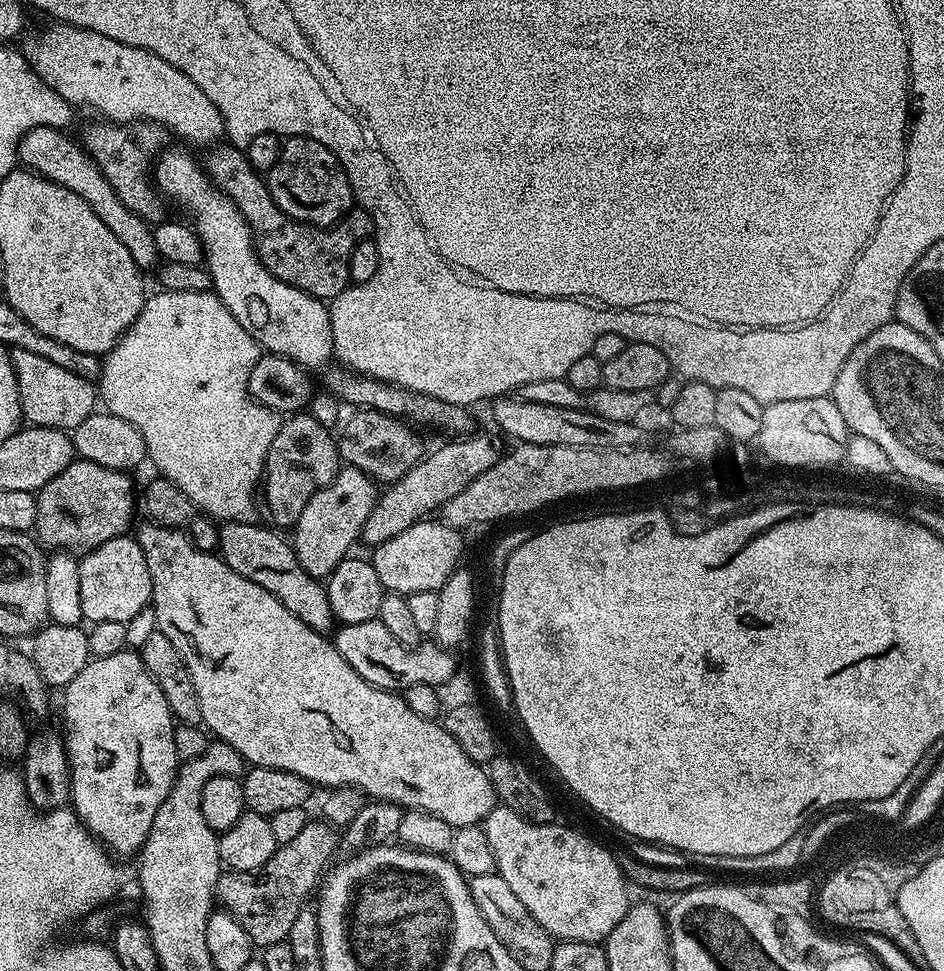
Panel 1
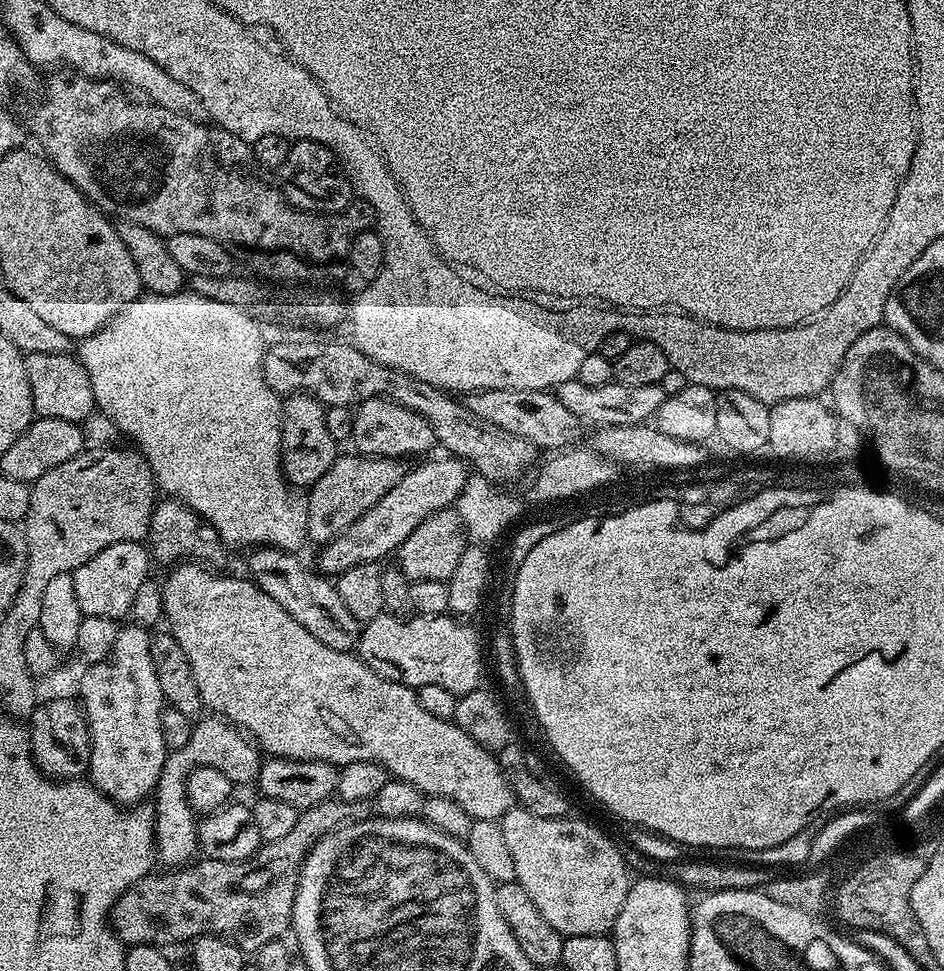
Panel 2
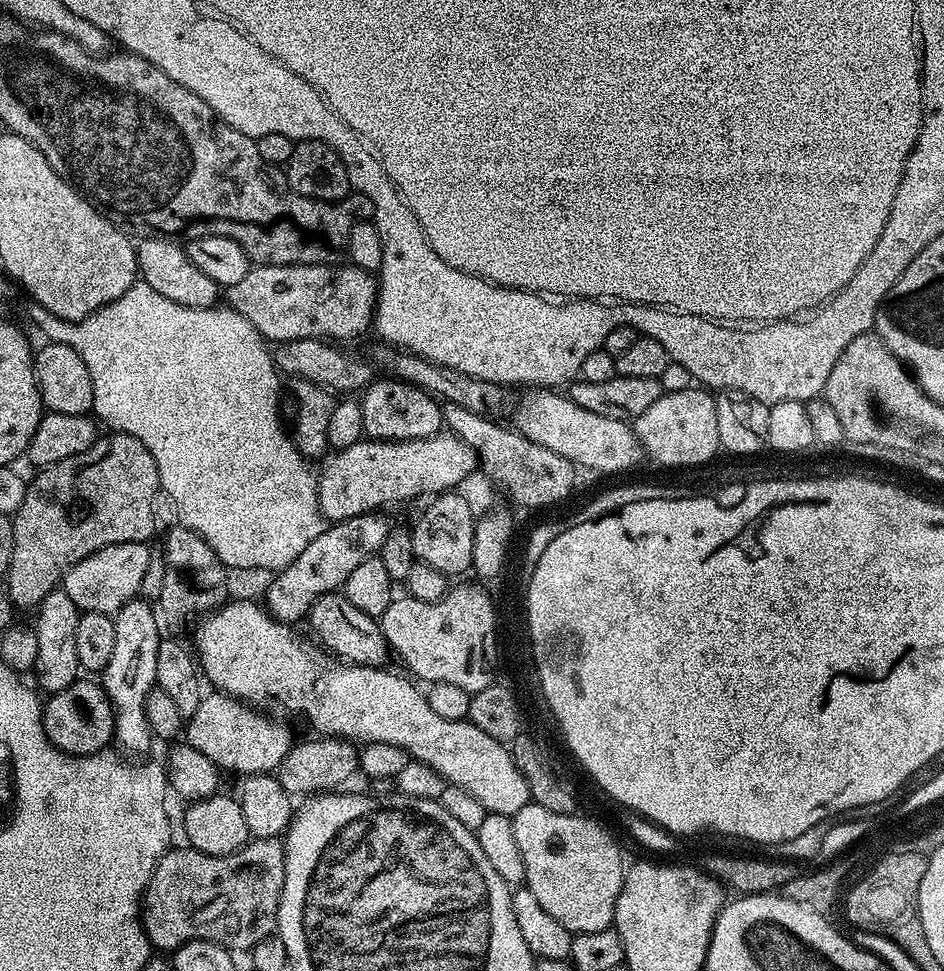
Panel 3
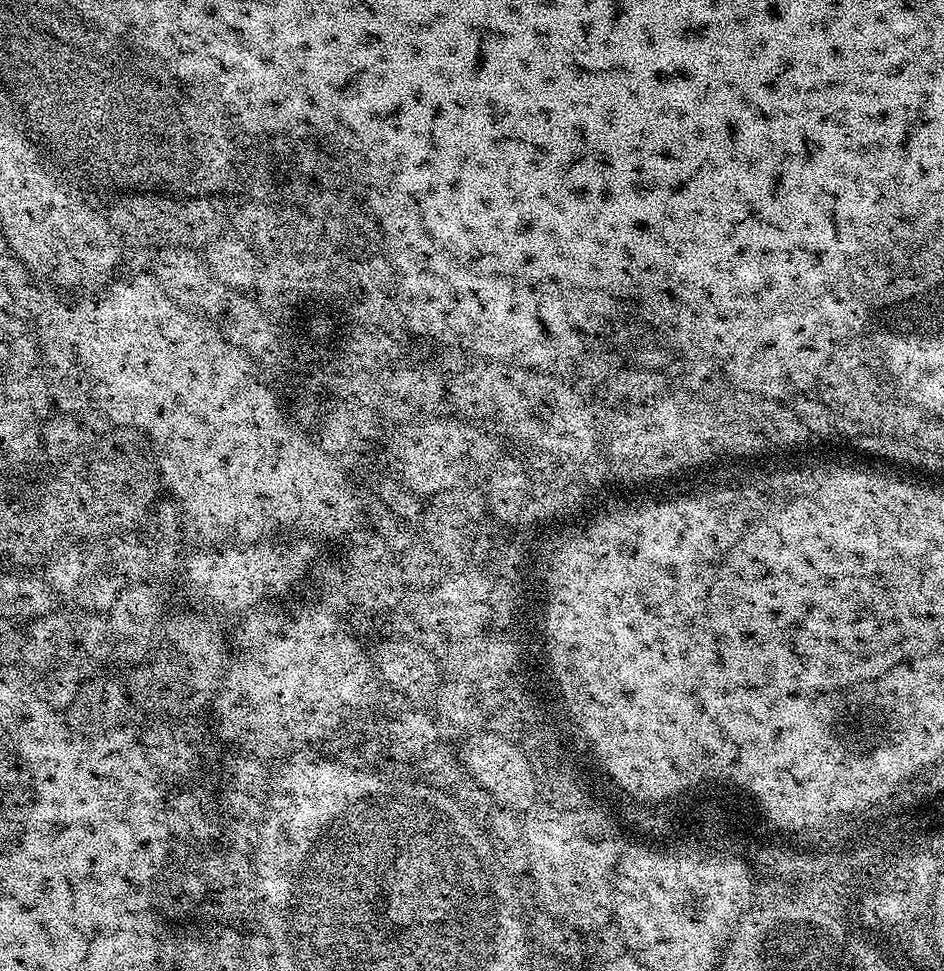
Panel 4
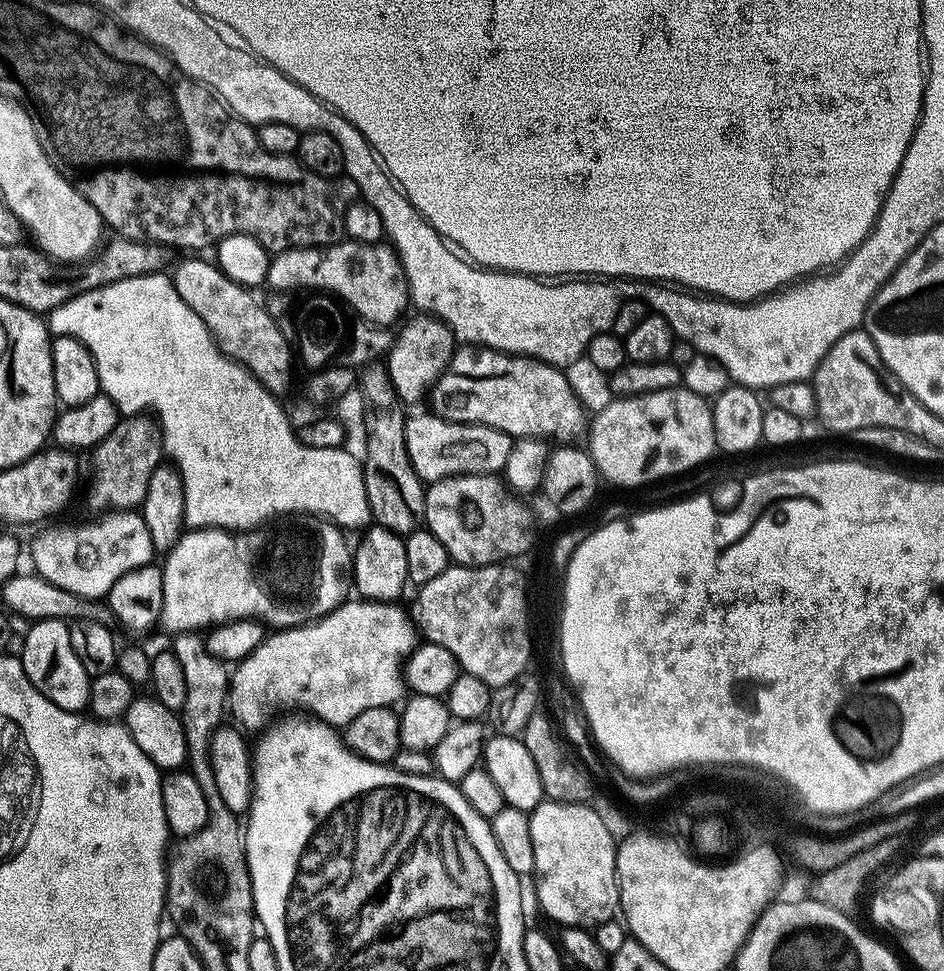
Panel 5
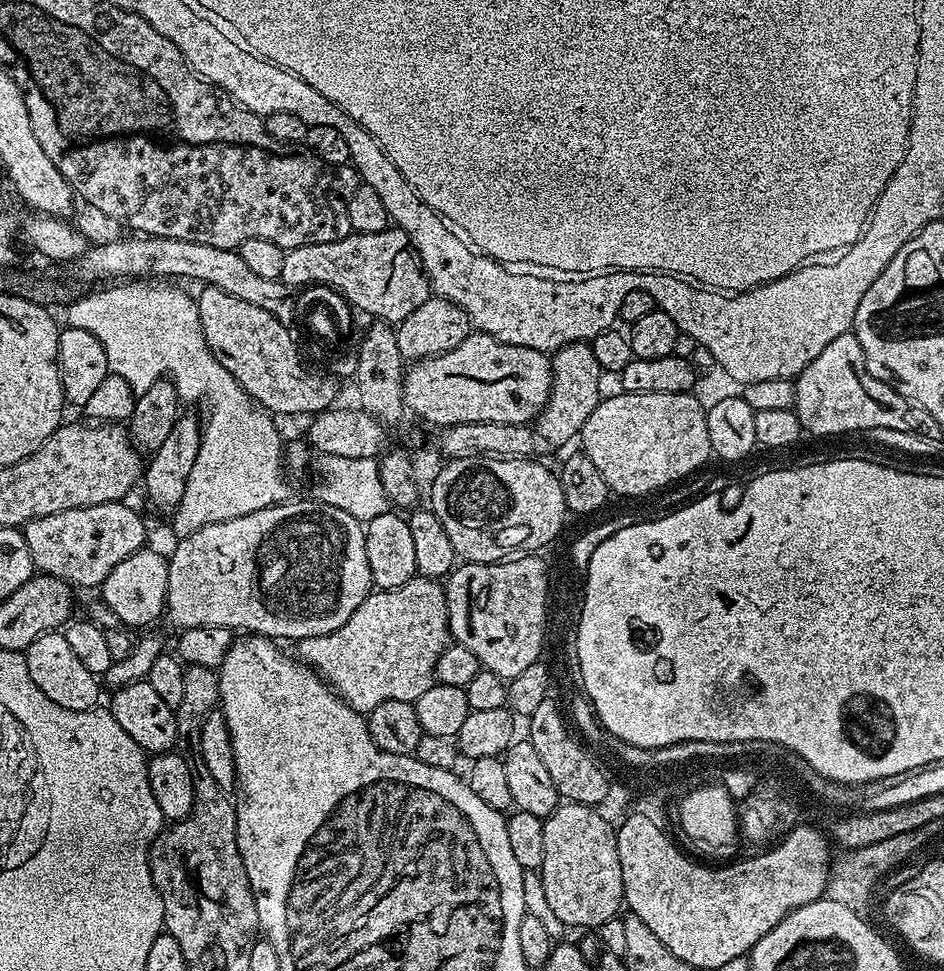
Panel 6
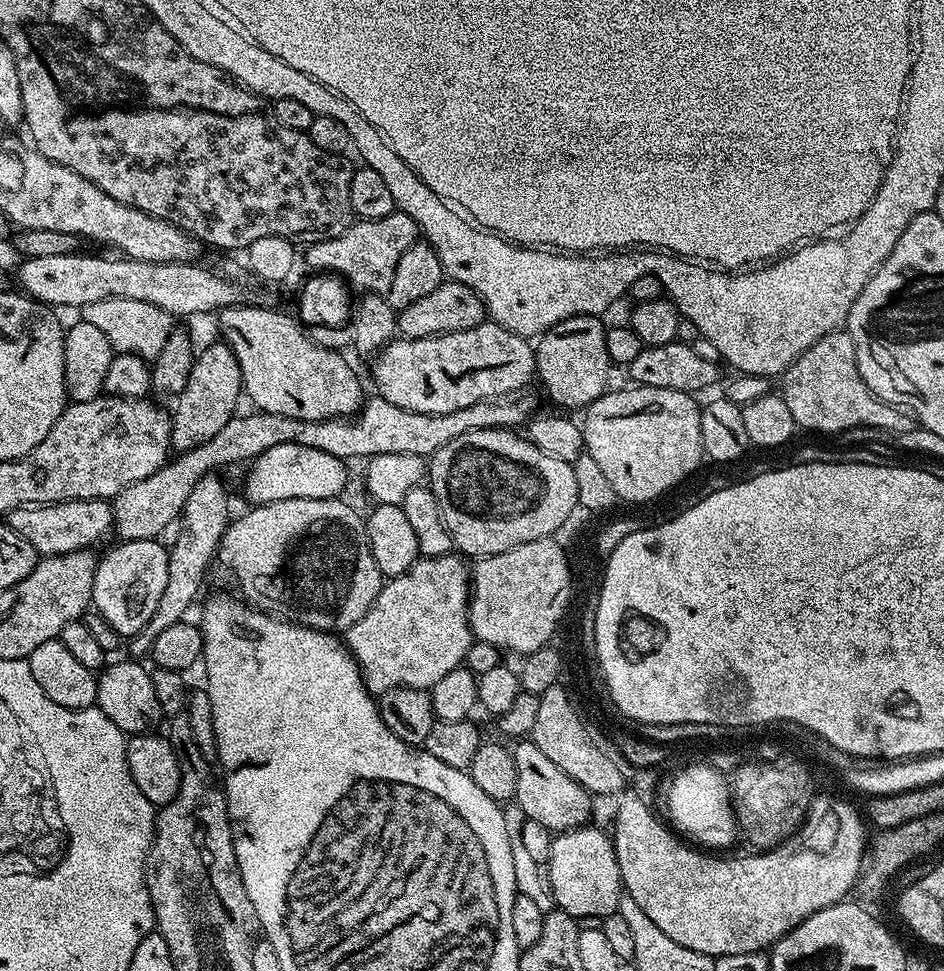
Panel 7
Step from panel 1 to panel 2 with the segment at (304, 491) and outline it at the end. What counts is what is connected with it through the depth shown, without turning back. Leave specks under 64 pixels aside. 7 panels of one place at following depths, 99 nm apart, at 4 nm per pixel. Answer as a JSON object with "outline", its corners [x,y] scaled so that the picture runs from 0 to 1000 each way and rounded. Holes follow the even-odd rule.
{"outline":[[[311,404],[300,413],[297,426],[297,482],[301,485],[301,492],[315,505],[325,505],[350,484],[350,480],[358,469],[358,455],[350,451],[350,442],[345,440],[345,420],[339,413],[325,408],[323,404]]]}

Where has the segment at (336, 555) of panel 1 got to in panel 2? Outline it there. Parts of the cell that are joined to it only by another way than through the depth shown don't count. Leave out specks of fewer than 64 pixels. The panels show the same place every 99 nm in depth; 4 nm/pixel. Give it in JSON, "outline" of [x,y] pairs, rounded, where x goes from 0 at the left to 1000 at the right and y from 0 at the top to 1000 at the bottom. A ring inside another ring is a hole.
{"outline":[[[357,469],[356,475],[337,492],[337,496],[325,504],[326,516],[326,556],[335,562],[349,560],[360,551],[367,542],[379,538],[392,521],[399,519],[408,509],[417,505],[426,496],[430,482],[424,474],[414,474],[404,470]]]}

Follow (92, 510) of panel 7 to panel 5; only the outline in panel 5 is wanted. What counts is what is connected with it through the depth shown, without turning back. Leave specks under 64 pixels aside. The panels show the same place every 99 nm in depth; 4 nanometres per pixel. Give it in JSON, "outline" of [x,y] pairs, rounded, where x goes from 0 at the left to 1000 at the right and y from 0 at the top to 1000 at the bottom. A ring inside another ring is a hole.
{"outline":[[[114,525],[103,531],[106,531],[103,536],[89,536],[86,540],[43,543],[43,548],[34,556],[37,592],[76,612],[106,618],[113,615],[129,591],[138,591],[138,587],[162,580],[159,546],[155,546],[155,538],[147,526]]]}

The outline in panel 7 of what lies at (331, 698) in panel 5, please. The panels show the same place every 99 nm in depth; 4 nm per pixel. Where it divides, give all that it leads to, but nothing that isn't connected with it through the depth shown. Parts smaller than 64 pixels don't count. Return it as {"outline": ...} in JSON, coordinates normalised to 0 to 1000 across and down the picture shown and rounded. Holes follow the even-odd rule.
{"outline":[[[486,572],[451,573],[436,580],[434,587],[414,594],[403,607],[392,628],[375,645],[367,649],[367,662],[391,713],[401,715],[418,709],[448,709],[457,711],[477,690],[495,681],[502,658],[496,640],[498,617],[498,585]]]}

